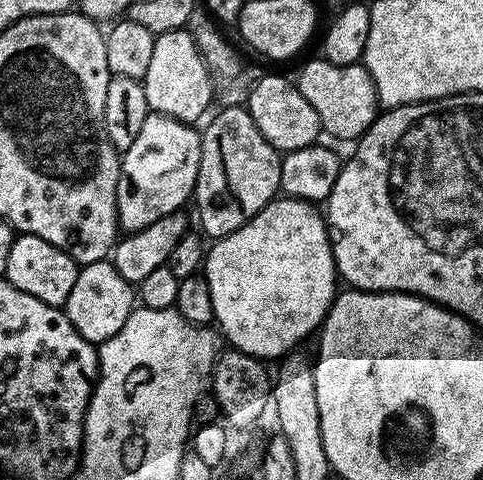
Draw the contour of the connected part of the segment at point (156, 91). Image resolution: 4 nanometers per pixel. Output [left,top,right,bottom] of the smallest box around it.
[143,29,213,124]

